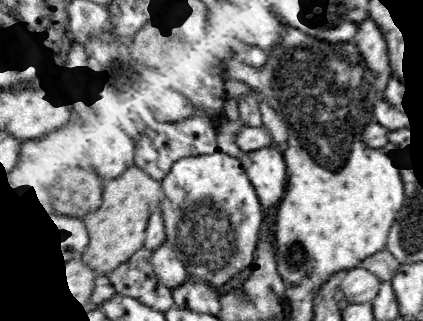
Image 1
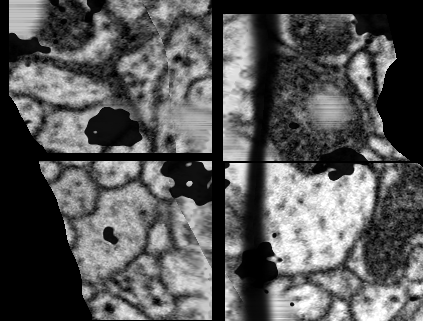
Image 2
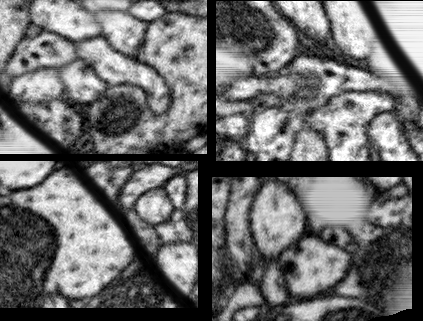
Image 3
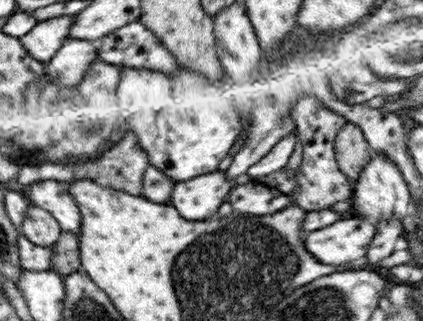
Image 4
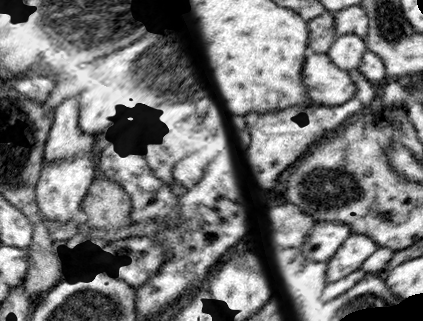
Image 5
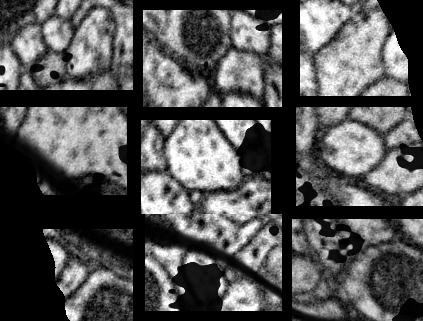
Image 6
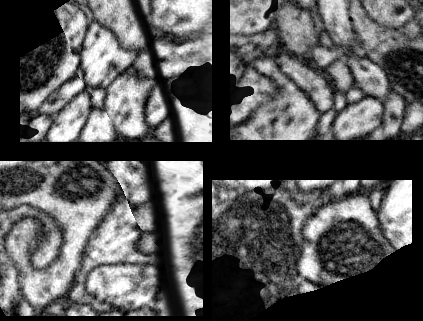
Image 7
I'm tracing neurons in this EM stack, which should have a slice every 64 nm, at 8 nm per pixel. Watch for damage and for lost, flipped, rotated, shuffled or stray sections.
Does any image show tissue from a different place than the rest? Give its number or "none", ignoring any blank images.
none

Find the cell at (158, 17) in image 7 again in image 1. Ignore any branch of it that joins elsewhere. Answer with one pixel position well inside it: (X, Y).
(112, 153)

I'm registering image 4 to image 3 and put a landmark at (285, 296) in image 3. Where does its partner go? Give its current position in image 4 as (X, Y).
(370, 262)

